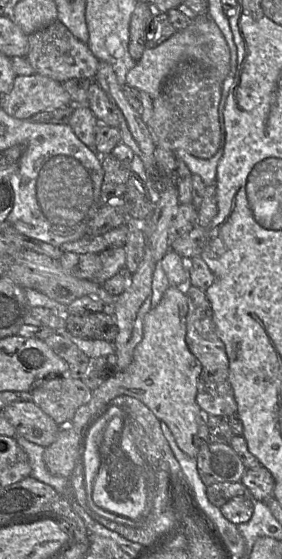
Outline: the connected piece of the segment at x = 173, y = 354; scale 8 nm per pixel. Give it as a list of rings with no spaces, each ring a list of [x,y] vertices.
[[[169,286],[166,289],[159,304],[144,317],[143,337],[133,351],[131,364],[93,390],[90,400],[76,410],[69,424],[61,425],[56,439],[43,454],[45,465],[52,475],[71,476],[85,439],[86,426],[120,395],[128,395],[144,403],[160,421],[167,424],[179,448],[188,456],[197,457],[204,442],[198,435],[199,418],[206,421],[209,414],[201,410],[196,400],[202,366],[186,344],[188,304],[183,288]]]

